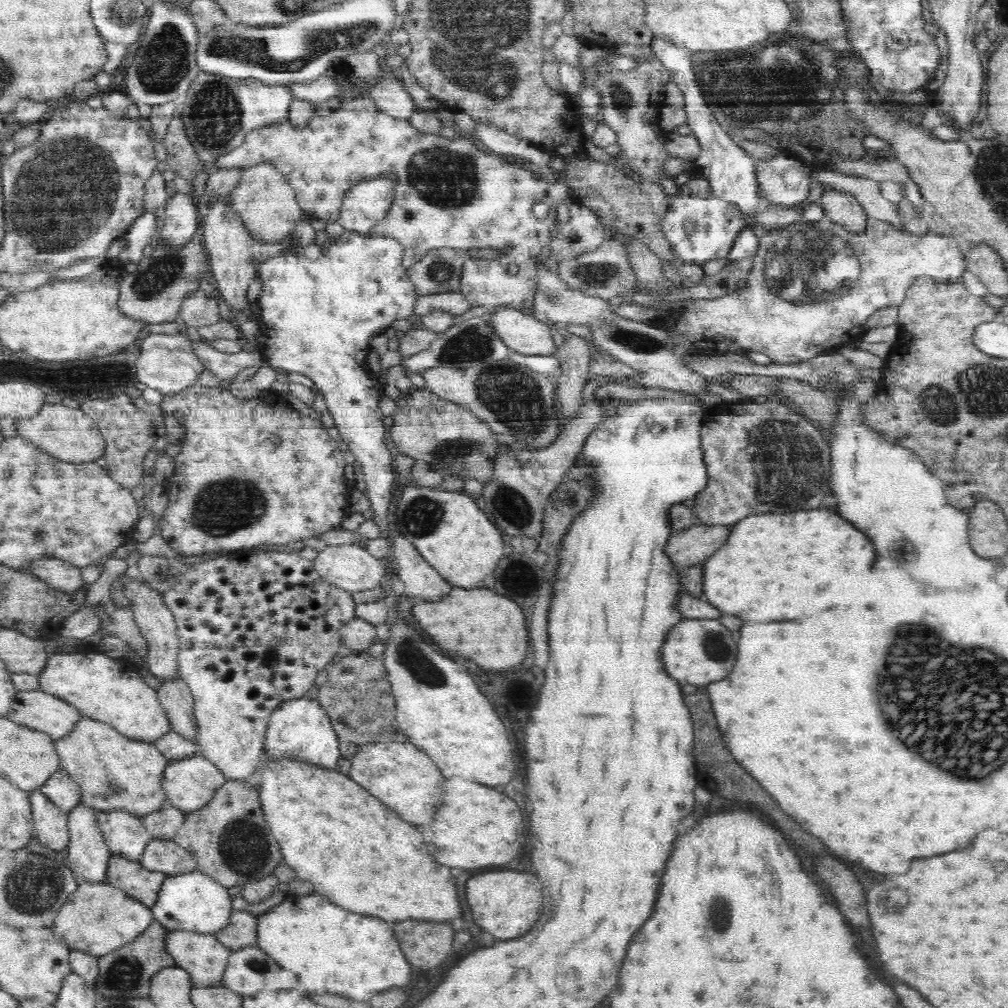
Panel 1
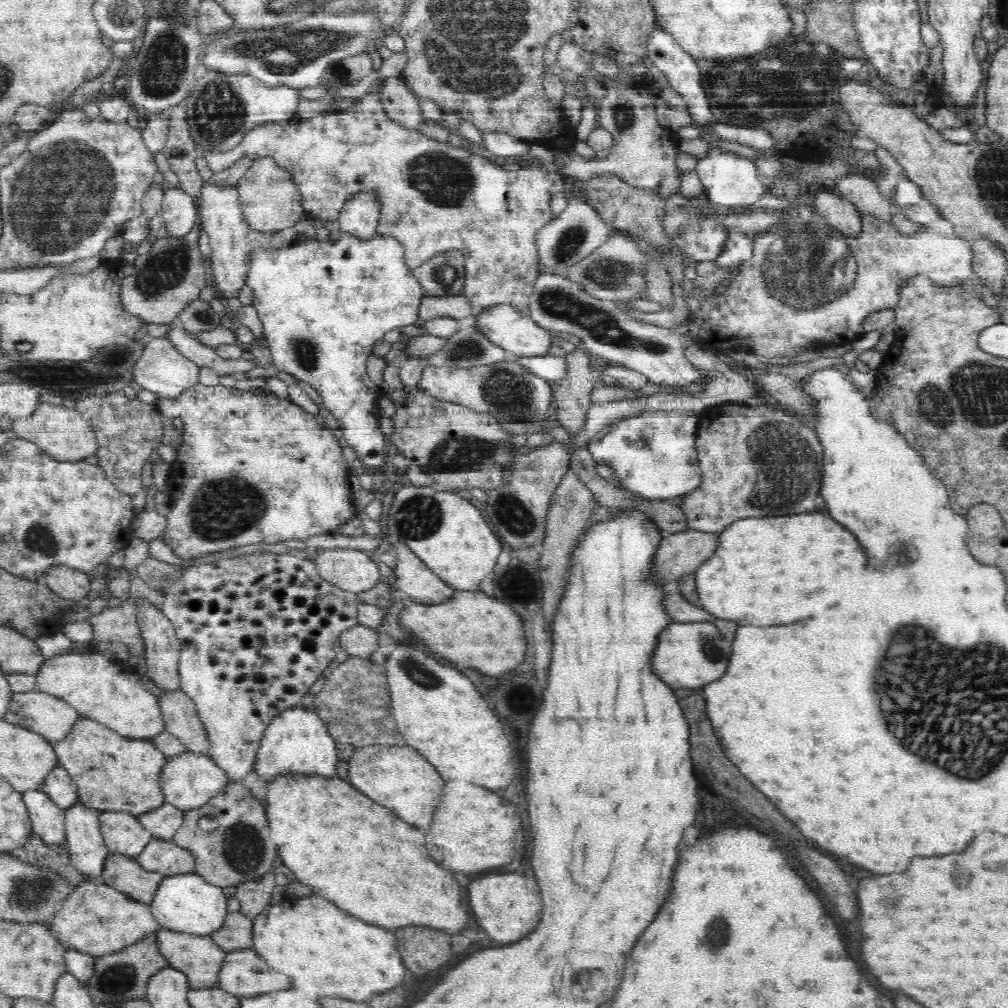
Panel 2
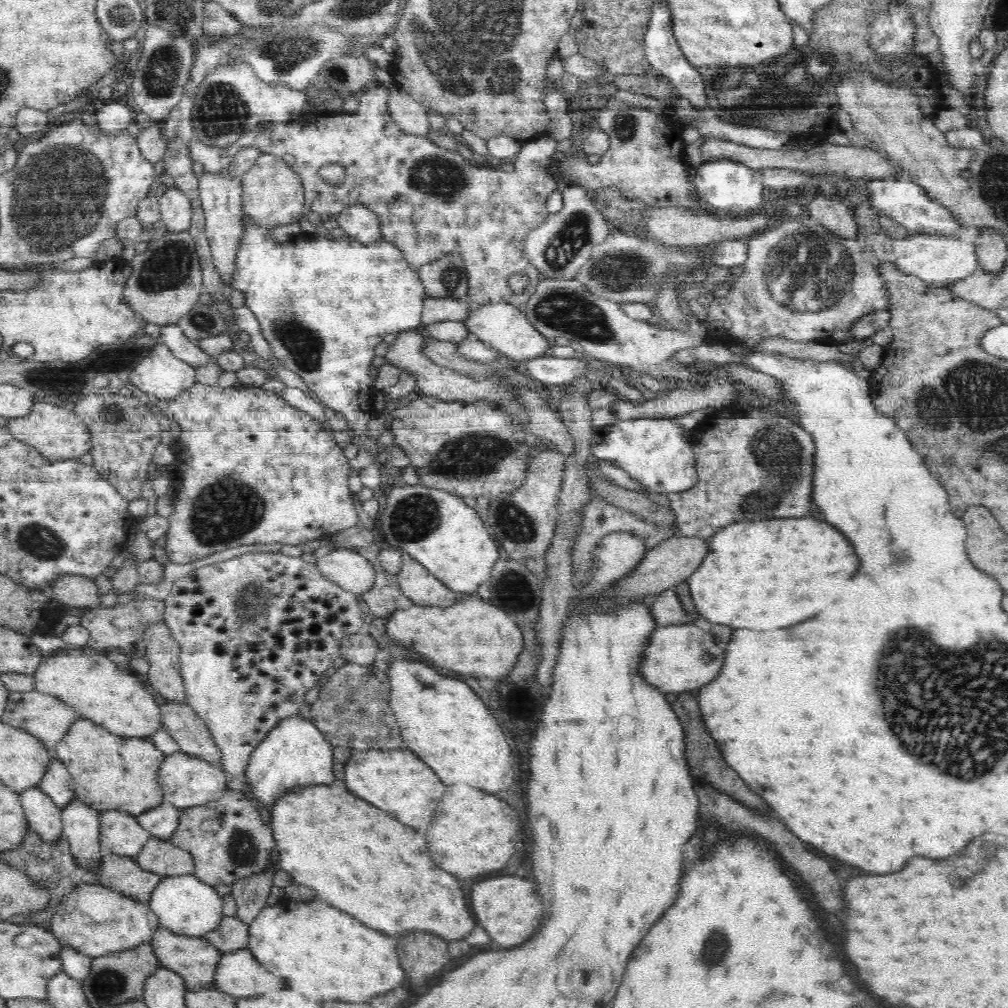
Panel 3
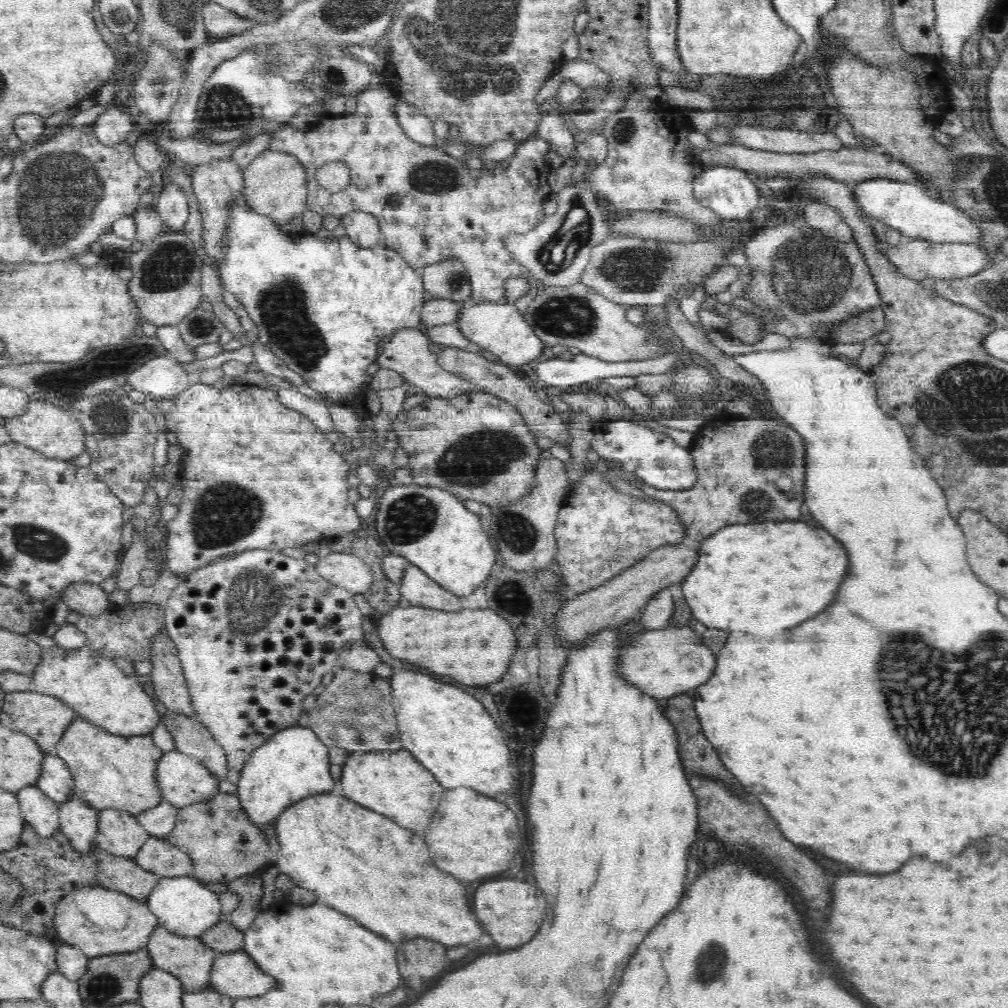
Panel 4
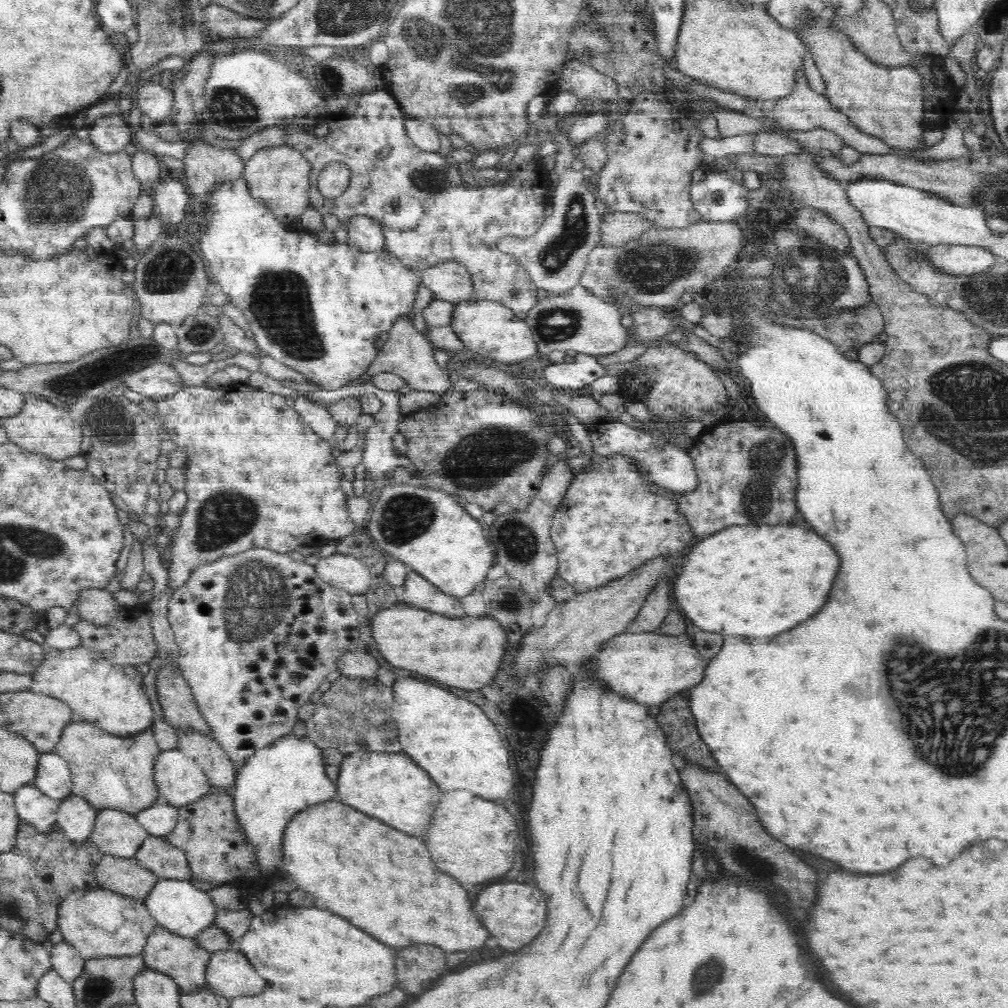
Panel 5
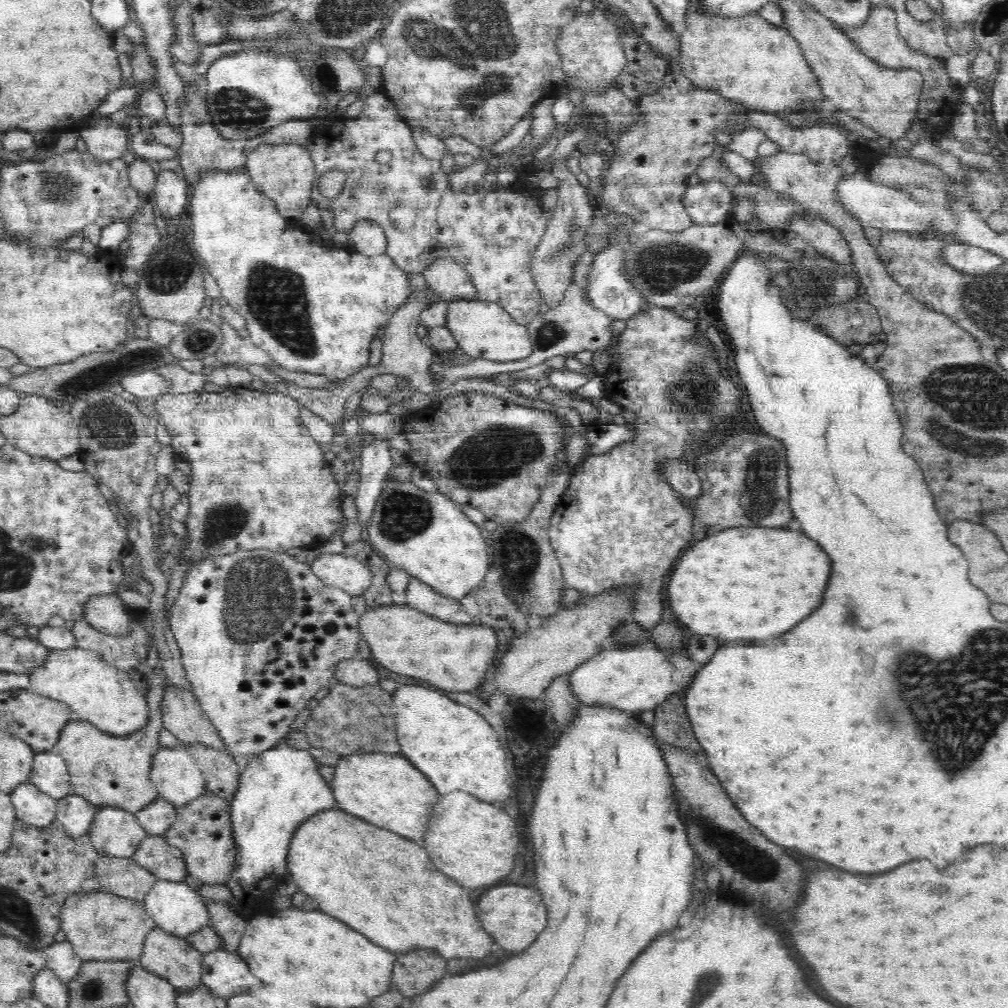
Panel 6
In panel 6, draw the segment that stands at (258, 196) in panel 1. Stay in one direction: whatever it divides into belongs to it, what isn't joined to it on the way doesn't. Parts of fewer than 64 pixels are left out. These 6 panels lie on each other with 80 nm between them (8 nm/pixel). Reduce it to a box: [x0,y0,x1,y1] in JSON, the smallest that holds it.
[245,144,315,219]

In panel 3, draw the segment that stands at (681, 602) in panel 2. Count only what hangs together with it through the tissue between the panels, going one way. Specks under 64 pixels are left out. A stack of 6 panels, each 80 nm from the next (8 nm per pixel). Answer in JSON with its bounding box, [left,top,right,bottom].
[649,588,698,627]

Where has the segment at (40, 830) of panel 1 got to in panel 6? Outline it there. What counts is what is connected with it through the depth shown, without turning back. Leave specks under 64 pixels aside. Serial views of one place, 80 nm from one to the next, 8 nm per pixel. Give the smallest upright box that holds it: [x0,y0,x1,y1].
[9,782,57,827]

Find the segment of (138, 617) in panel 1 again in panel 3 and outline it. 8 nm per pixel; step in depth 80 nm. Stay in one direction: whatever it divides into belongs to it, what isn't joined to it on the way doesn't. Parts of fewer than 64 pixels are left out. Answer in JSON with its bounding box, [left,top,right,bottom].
[144,622,187,704]

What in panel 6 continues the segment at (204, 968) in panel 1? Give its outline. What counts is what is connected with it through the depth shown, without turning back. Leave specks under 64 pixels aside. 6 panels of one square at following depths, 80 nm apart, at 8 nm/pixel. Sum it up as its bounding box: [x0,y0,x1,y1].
[138,927,204,993]

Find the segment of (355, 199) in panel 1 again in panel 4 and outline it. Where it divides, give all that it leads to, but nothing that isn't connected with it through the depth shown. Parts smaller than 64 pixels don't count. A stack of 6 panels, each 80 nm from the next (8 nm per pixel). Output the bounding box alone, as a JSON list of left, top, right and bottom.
[340,210,385,248]

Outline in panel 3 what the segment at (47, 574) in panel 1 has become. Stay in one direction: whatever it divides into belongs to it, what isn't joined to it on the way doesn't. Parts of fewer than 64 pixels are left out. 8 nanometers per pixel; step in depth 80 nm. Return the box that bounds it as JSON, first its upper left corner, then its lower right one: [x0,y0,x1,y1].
[53,574,101,611]

